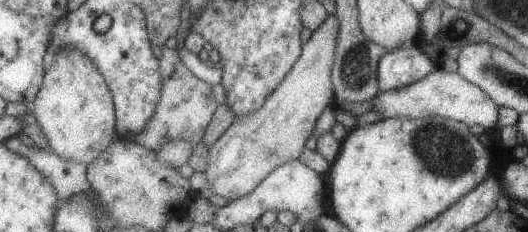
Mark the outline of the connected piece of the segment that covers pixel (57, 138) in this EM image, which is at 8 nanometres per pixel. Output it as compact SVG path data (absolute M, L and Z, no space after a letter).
M60 50L52 60L31 114L42 125L52 152L68 162L92 164L118 138L113 92L94 60L80 50Z

